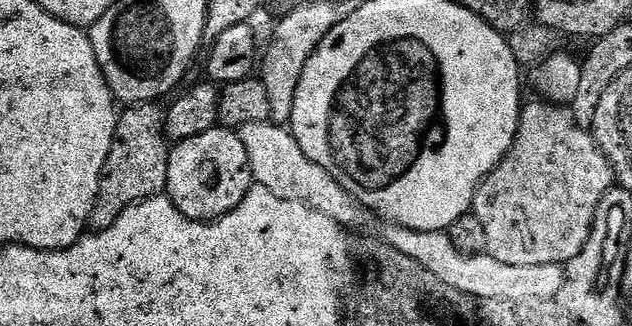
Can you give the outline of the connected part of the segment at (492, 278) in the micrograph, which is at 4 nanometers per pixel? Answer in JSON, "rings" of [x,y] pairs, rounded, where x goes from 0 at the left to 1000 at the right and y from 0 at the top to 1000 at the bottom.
{"rings":[[[429,371],[386,383],[380,393],[380,411],[386,457],[392,457],[392,494],[407,571],[424,580],[424,592],[437,592],[437,604],[449,617],[484,623],[549,702],[592,696],[600,684],[603,742],[633,764],[633,776],[639,776],[639,788],[652,788],[652,801],[665,801],[665,813],[728,899],[744,902],[755,923],[761,905],[812,920],[834,914],[835,926],[847,914],[881,920],[888,908],[896,837],[884,810],[797,813],[797,801],[785,801],[785,788],[767,776],[737,782],[715,752],[706,709],[660,709],[616,678],[601,681],[600,663],[574,623],[565,623],[557,592],[551,592],[544,567],[538,567],[538,555],[519,531],[519,518],[506,518],[506,506],[500,506],[500,494],[494,494],[487,469],[475,457],[464,402]]]}

